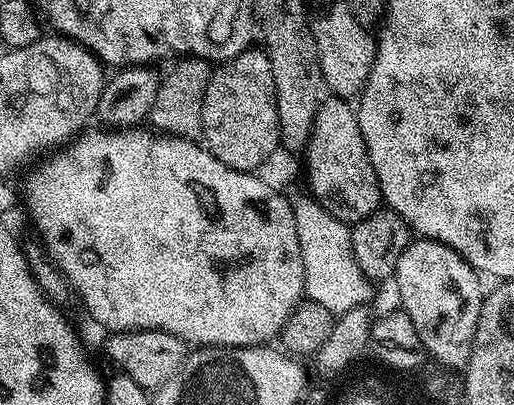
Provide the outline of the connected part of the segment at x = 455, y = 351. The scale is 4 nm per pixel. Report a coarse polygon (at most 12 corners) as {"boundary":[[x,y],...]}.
{"boundary":[[416,237],[398,257],[399,306],[425,352],[468,366],[481,276]]}

